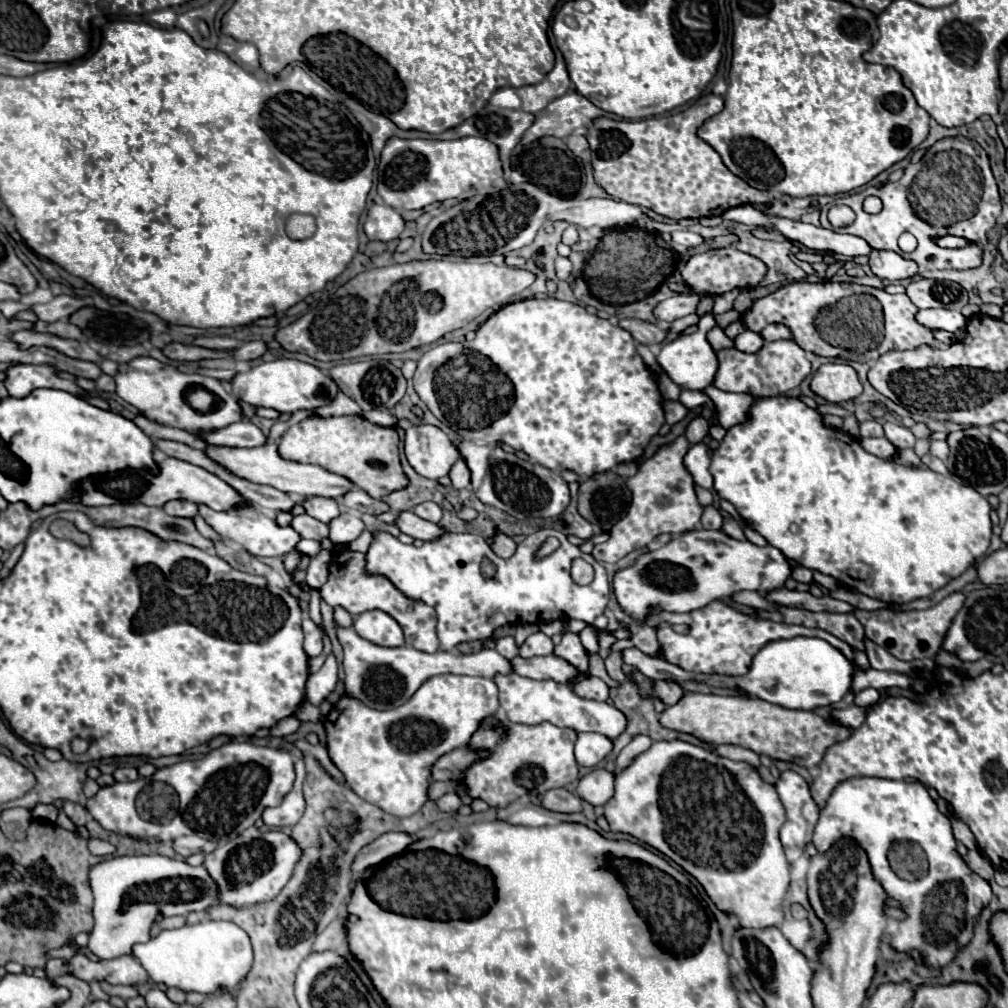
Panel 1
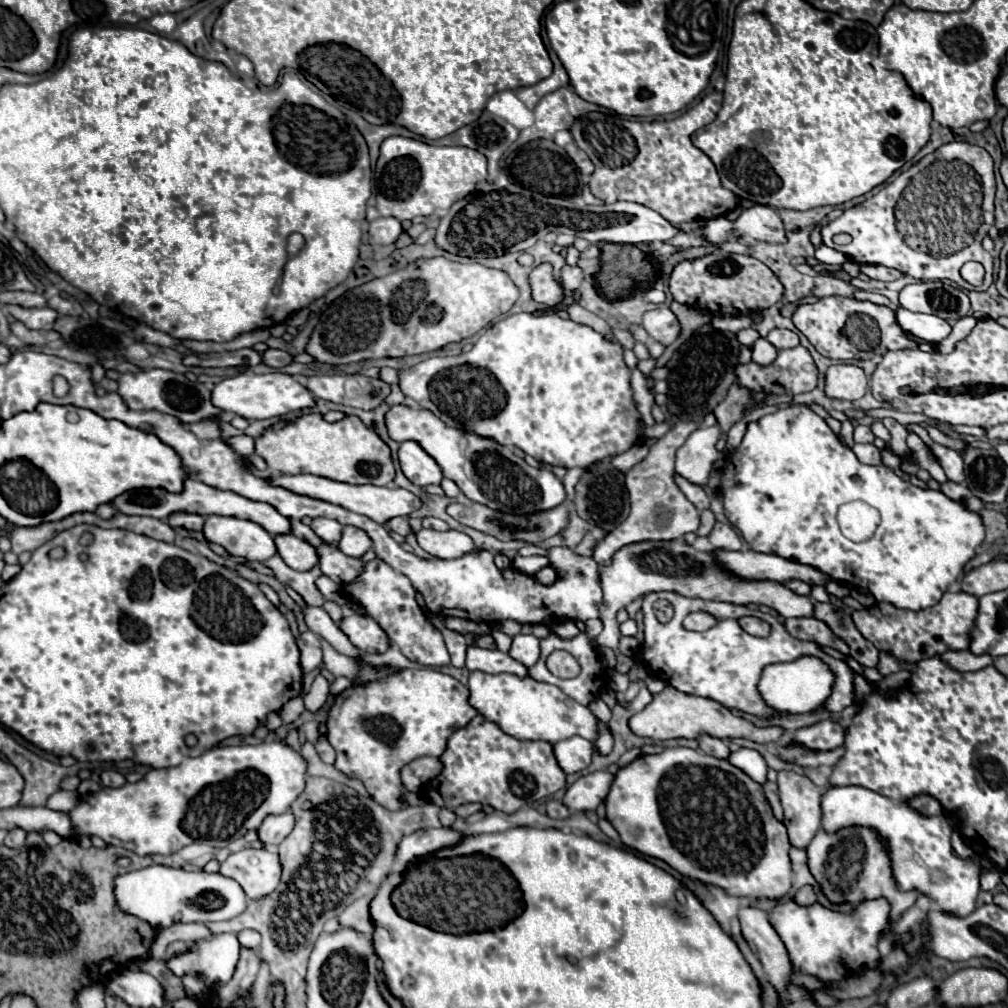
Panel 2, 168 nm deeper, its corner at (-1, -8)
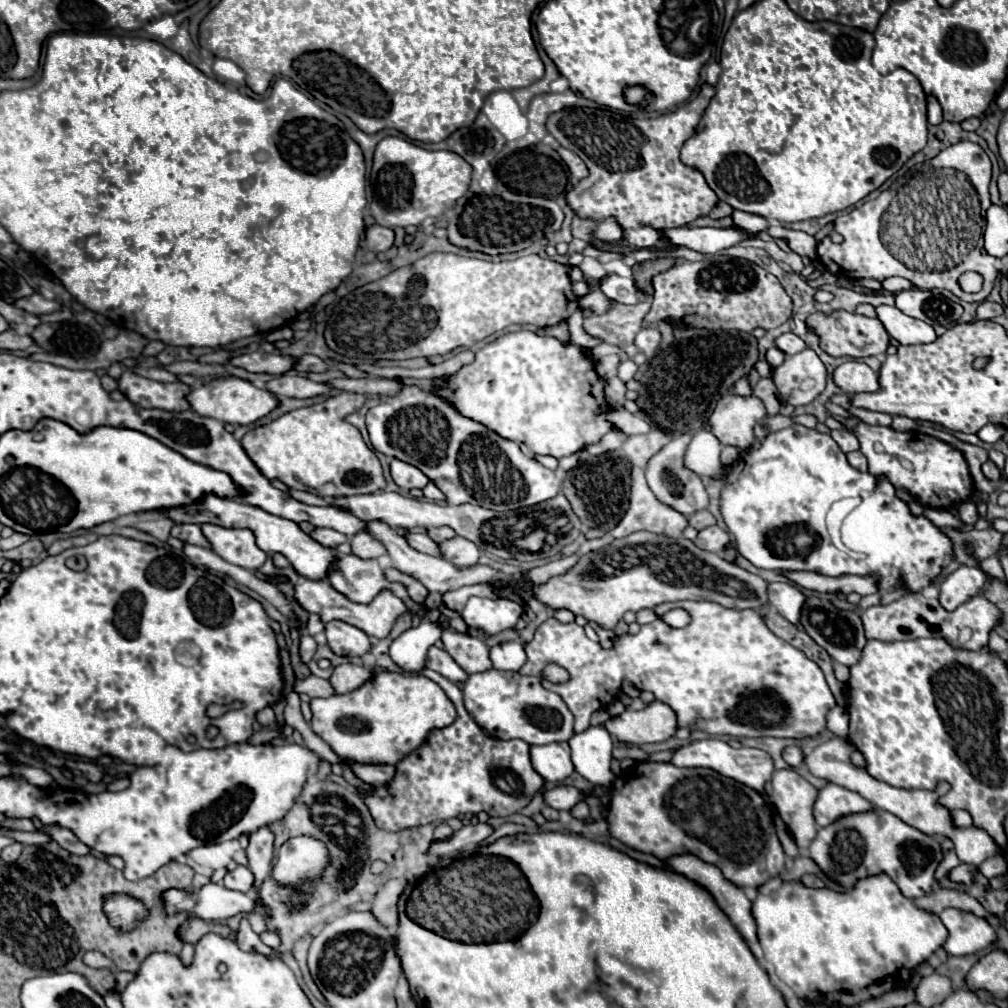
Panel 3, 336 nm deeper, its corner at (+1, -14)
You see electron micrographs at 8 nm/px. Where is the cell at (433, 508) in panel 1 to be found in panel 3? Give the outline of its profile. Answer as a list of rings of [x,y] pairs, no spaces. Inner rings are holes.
[[[429,528],[427,530],[427,536],[433,540],[433,542],[445,542],[445,540],[449,540],[449,538],[453,538],[455,536],[455,532],[451,530],[451,528]]]

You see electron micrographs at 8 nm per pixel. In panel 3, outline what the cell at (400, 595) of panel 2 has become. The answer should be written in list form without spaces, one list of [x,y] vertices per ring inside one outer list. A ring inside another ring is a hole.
[[[437,646],[429,648],[425,666],[431,668],[431,670],[435,670],[435,672],[439,672],[439,674],[443,674],[451,682],[465,682],[467,680],[467,672],[457,666],[457,662],[449,656],[449,652],[439,650]]]

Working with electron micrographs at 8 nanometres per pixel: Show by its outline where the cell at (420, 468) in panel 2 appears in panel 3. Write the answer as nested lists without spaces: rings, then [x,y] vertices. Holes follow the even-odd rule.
[[[391,460],[391,476],[395,480],[395,484],[403,490],[411,490],[411,488],[425,488],[429,478],[415,468],[413,464],[407,464],[403,460]]]

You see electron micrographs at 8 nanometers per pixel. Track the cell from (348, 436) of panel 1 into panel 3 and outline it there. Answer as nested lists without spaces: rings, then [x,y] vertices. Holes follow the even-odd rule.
[[[341,392],[337,398],[293,410],[275,422],[253,428],[243,436],[241,444],[265,478],[277,478],[289,488],[305,490],[321,498],[379,492],[387,484],[381,462],[365,444],[361,432],[343,420],[351,410],[345,410],[343,414],[339,410],[361,408],[365,400],[365,395]]]

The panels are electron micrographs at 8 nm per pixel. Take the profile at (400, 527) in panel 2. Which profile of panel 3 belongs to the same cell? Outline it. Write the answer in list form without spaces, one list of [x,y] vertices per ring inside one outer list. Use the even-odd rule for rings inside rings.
[[[407,532],[407,534],[403,534],[405,536],[405,540],[407,540],[407,544],[413,548],[413,550],[417,550],[417,552],[423,552],[423,554],[431,554],[431,556],[439,556],[439,548],[437,548],[437,544],[427,536],[427,534],[423,534],[423,532]]]

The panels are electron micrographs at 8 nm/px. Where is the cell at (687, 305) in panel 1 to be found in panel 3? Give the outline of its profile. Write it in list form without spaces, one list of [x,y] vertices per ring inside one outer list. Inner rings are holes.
[[[643,328],[637,338],[635,338],[635,344],[639,346],[641,352],[645,352],[649,358],[657,354],[659,350],[659,344],[661,344],[661,332],[659,328]]]

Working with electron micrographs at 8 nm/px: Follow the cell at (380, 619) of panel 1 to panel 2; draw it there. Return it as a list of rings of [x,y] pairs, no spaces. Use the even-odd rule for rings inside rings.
[[[353,612],[351,616],[345,616],[339,624],[343,634],[351,640],[353,646],[357,646],[363,652],[385,652],[389,648],[389,638],[383,632],[383,628],[367,614]]]

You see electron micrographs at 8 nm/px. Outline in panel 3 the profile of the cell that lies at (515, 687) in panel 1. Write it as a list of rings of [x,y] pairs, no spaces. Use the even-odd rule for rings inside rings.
[[[489,670],[479,674],[469,674],[465,686],[465,708],[471,718],[487,730],[493,738],[513,740],[521,738],[527,744],[551,744],[569,740],[575,724],[575,716],[567,708],[567,704],[555,694],[541,686],[537,676],[523,676],[519,672],[501,672]]]

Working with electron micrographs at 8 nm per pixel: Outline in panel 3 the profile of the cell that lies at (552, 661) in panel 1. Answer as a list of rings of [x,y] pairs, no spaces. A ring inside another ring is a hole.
[[[445,630],[441,640],[445,644],[445,650],[453,656],[453,660],[467,674],[493,670],[493,662],[489,658],[489,648],[483,640],[473,638],[469,634],[457,634],[453,630]]]

